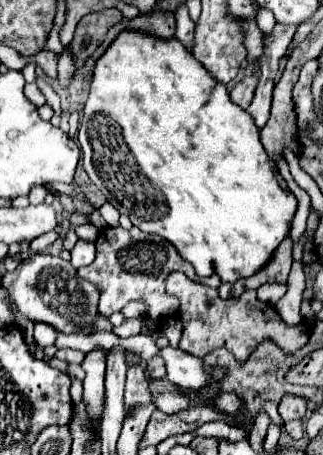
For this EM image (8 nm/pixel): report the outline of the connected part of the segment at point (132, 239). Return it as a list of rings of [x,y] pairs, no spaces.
[[[122,226],[116,228],[104,228],[98,236],[98,252],[96,260],[90,266],[78,268],[78,276],[98,284],[102,288],[102,300],[100,300],[100,312],[102,316],[110,316],[114,312],[120,312],[130,300],[140,300],[146,304],[146,316],[154,324],[162,324],[168,316],[178,316],[178,304],[176,300],[166,292],[166,276],[172,272],[184,272],[190,280],[206,284],[206,286],[220,286],[220,278],[216,274],[202,278],[182,260],[176,252],[176,248],[162,240],[160,236],[146,234],[138,228],[124,230]]]

